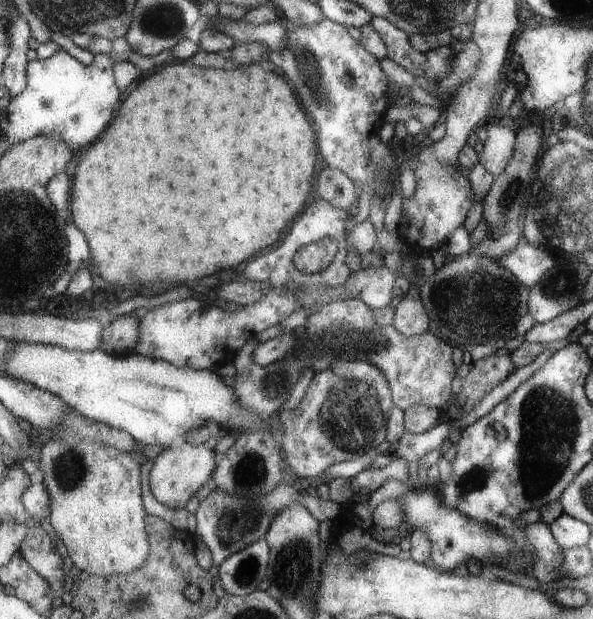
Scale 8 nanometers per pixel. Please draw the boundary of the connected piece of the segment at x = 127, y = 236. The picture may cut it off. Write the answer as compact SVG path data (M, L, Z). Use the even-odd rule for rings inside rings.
M173 63L165 69L149 75L141 85L123 101L113 125L83 153L77 175L73 181L71 211L75 225L87 235L91 245L91 259L97 263L99 273L109 283L135 285L149 283L151 279L163 279L169 283L187 283L189 279L201 279L213 275L221 269L239 267L253 259L259 251L275 245L283 229L287 231L297 215L305 209L307 199L313 189L317 161L317 141L315 131L295 99L291 85L273 71L263 71L261 65L245 65L241 71L221 71L221 69L201 69L187 63Z

